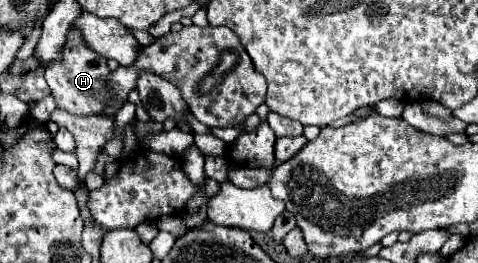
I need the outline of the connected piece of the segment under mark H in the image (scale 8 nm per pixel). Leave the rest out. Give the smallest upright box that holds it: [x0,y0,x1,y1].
[46,29,108,115]

